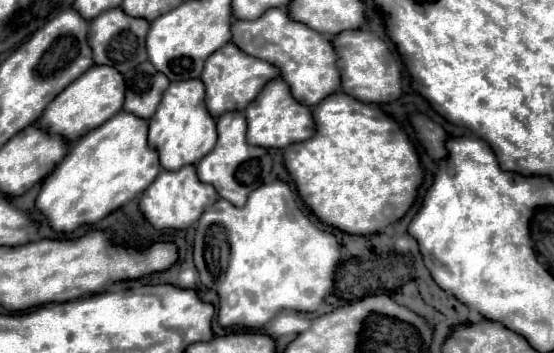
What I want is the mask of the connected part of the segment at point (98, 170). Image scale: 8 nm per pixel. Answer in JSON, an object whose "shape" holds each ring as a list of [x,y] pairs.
{"shape":[[[120,111],[110,121],[80,137],[62,163],[44,179],[36,207],[56,231],[76,231],[80,225],[98,223],[136,195],[160,173],[158,151],[148,145],[148,121]]]}

